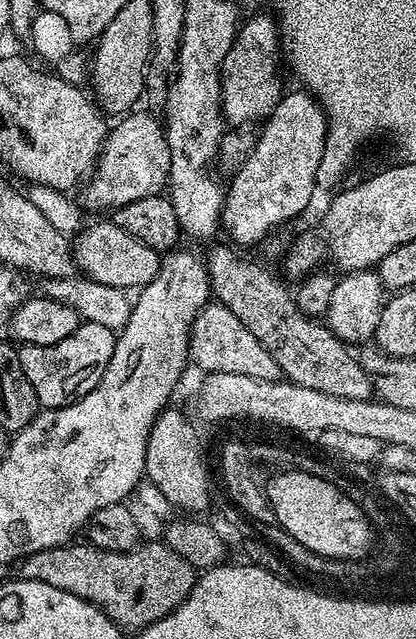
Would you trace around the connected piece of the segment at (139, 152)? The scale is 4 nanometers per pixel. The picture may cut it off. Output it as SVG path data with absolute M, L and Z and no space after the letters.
M139 110L124 114L116 122L120 123L108 130L107 138L103 141L103 150L100 151L89 178L81 187L81 203L88 212L110 212L133 201L141 201L141 197L158 195L168 186L171 177L171 158L164 124L157 119L155 123L149 112Z

